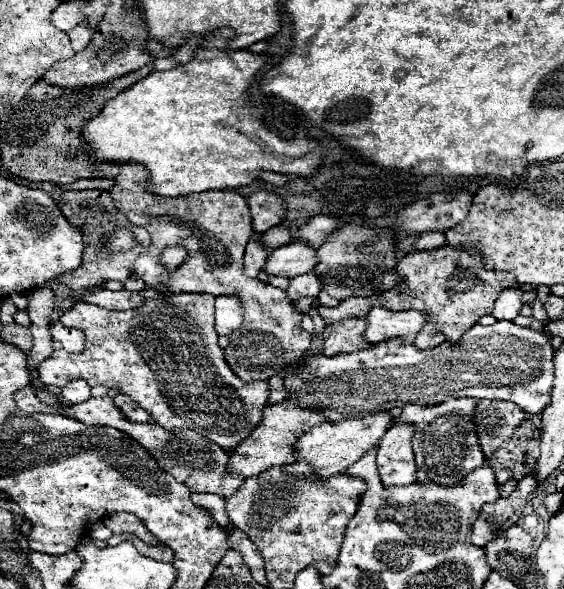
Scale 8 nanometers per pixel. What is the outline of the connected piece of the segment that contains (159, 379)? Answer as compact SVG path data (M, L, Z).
M170 294L168 298L162 298L162 300L146 300L144 306L140 308L134 308L134 310L126 310L126 312L116 312L116 310L104 310L96 304L84 304L84 300L72 304L72 308L68 312L64 312L60 316L60 322L64 326L74 326L74 328L80 328L86 332L86 350L80 352L80 354L70 354L70 352L64 352L64 350L56 350L52 352L50 358L46 358L42 364L40 364L40 380L44 382L44 386L66 386L70 380L74 378L84 378L90 386L108 386L108 388L118 388L120 392L128 394L132 400L140 402L142 408L146 410L152 418L161 418L162 426L166 430L176 430L176 428L192 428L194 432L200 432L202 436L206 436L208 440L216 442L218 446L222 448L234 448L234 444L242 442L252 430L254 426L260 422L262 418L262 410L264 406L268 404L268 382L262 382L262 380L254 380L254 382L244 382L240 380L232 368L228 368L228 362L224 360L224 350L218 346L218 334L214 330L214 296L212 294Z

